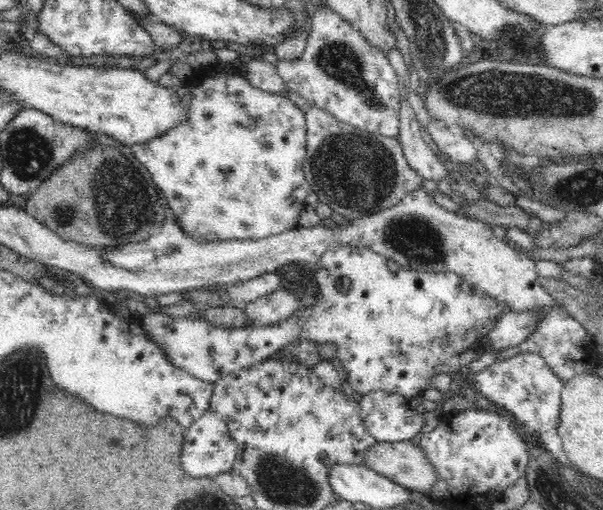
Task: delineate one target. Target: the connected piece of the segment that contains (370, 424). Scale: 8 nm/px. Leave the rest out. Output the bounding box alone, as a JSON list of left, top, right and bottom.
[359,390,426,442]

